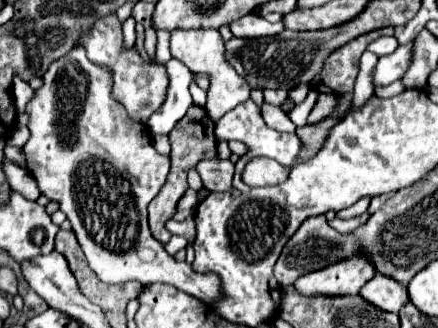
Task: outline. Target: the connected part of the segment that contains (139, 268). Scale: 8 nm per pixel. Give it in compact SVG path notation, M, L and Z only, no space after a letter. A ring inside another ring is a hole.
M83 47L71 49L67 55L59 57L51 63L51 67L43 75L43 85L35 89L33 99L27 103L25 113L29 115L29 131L31 137L23 147L27 159L27 171L35 177L41 193L59 203L59 209L71 221L73 233L89 261L89 267L97 273L97 277L107 285L119 285L127 281L139 281L143 285L165 283L173 285L203 303L213 303L221 295L221 281L217 275L207 273L199 275L185 261L177 261L167 255L165 247L151 235L147 225L147 205L163 187L169 173L169 157L157 153L151 145L149 131L145 125L129 119L123 105L111 97L111 71L107 67L93 65ZM69 111L77 115L75 123L61 133L59 119Z

